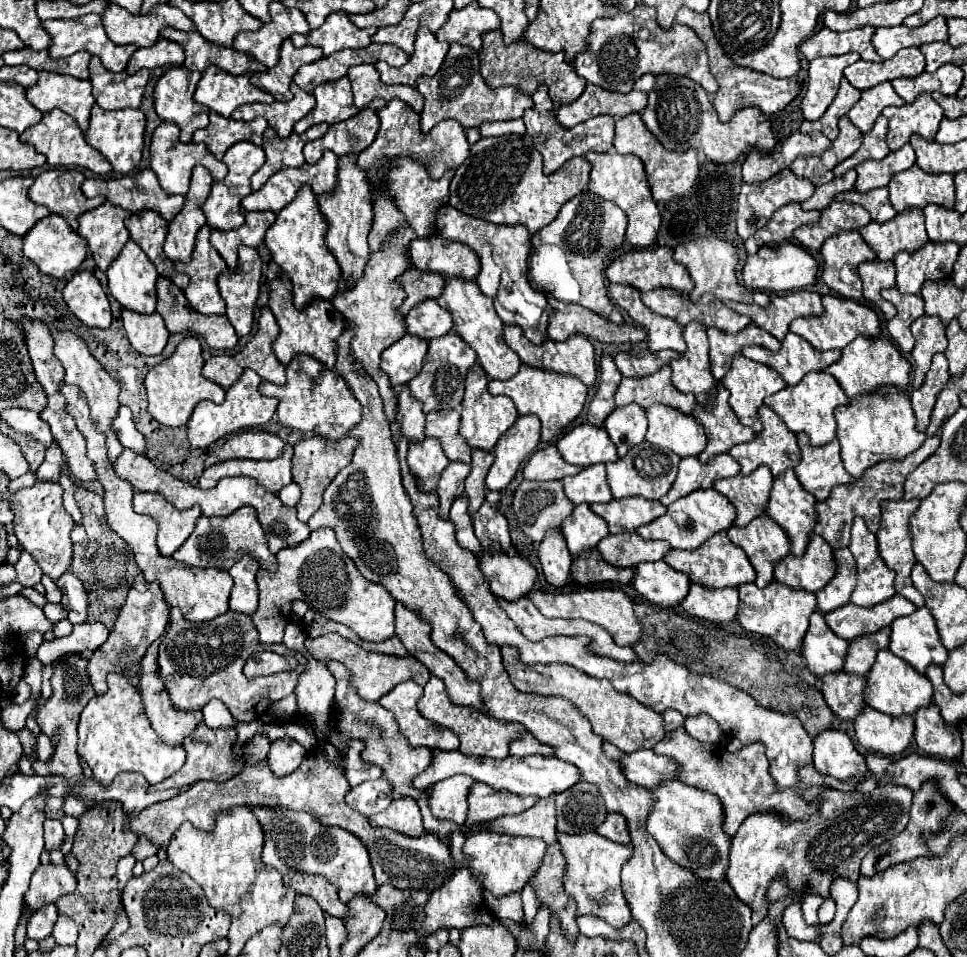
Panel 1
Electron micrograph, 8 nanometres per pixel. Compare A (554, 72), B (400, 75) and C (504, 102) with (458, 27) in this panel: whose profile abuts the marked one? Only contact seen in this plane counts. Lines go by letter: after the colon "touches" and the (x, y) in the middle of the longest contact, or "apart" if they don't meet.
A: touches (483, 33)
B: touches (439, 39)
C: touches (465, 45)

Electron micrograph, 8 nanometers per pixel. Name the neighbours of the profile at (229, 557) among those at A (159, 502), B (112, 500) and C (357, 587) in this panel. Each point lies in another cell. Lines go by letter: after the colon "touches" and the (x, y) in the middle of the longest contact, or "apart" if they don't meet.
A: touches (189, 535)
B: touches (198, 567)
C: touches (276, 565)

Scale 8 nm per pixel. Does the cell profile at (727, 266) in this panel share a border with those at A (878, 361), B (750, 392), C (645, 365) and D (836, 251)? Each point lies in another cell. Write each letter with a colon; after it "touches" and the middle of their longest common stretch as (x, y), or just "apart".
A: apart
B: apart
C: apart
D: apart

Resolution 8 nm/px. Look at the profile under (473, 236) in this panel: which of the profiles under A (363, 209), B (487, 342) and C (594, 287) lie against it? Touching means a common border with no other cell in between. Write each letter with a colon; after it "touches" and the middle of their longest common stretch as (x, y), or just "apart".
A: apart
B: touches (486, 294)
C: touches (528, 255)

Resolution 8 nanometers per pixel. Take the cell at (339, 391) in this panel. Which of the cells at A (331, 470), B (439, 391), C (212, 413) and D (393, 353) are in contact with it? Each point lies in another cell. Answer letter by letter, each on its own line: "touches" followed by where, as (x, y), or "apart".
A: touches (326, 437)
B: apart
C: touches (268, 396)
D: apart

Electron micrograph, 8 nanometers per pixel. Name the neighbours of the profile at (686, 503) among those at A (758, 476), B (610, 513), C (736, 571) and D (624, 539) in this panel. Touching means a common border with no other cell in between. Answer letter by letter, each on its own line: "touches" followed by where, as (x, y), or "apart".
A: touches (728, 501)
B: touches (652, 520)
C: touches (700, 544)
D: touches (653, 540)

